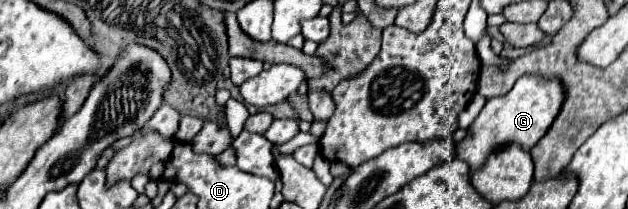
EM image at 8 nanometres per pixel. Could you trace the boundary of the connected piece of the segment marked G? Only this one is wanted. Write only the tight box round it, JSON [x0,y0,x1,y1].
[457,74,565,172]

